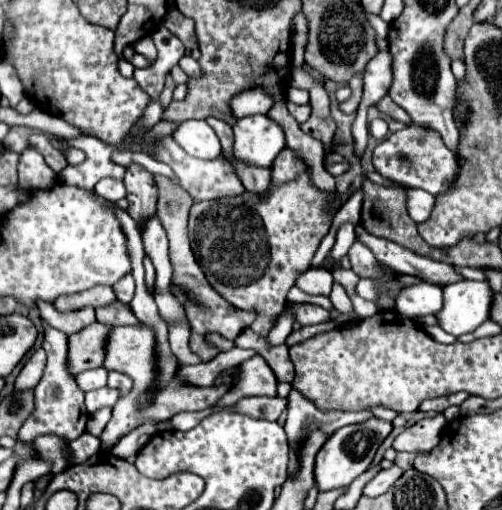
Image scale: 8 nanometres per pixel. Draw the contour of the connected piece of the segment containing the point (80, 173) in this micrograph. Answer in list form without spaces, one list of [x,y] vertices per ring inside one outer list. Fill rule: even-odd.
[[[90,136],[70,138],[70,140],[66,140],[66,146],[80,148],[86,152],[86,160],[82,164],[66,168],[66,182],[78,184],[84,188],[94,188],[94,184],[104,176],[112,176],[112,178],[120,178],[120,180],[124,178],[126,168],[114,164],[110,160],[110,154],[116,148],[110,148],[108,144],[104,144],[96,138],[90,138]]]

